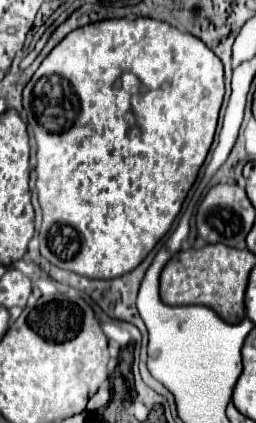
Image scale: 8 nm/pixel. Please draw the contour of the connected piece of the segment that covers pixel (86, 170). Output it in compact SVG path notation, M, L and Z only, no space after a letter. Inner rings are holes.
M113 18L77 28L69 36L65 36L65 40L61 40L61 44L55 46L51 54L41 62L39 70L33 74L33 78L23 90L23 104L31 104L33 116L29 118L29 124L37 140L37 168L35 168L37 196L43 208L43 224L39 232L41 256L47 258L51 264L55 264L57 268L71 270L87 278L111 280L135 270L143 262L143 258L155 248L155 244L169 232L187 192L197 180L199 168L203 166L215 136L223 94L225 84L221 60L193 34L181 32L175 26L169 26L167 22L151 18L135 18L135 20Z

